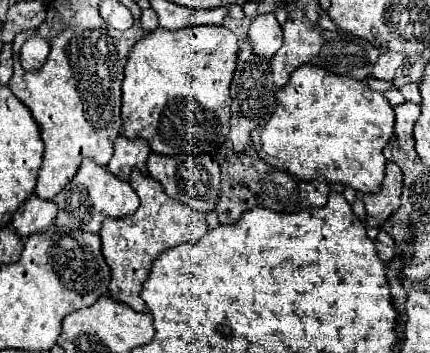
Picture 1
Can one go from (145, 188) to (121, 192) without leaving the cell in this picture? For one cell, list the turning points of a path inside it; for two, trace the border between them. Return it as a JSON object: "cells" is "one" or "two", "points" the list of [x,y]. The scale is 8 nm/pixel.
{"cells":"two","points":[[99,234],[104,219],[123,219],[129,217],[140,206],[136,190],[131,186],[131,182],[129,182]]}

